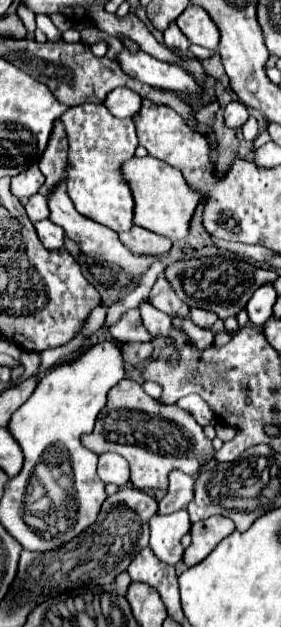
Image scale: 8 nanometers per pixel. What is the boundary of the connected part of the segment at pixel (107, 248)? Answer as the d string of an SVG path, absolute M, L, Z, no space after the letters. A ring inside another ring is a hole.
M66 178L60 180L56 184L56 190L48 192L48 208L50 208L50 220L58 226L64 228L66 236L72 238L74 242L78 242L80 250L88 256L94 256L94 258L104 258L108 262L116 262L118 266L122 266L126 272L132 272L132 274L142 274L144 270L150 268L152 260L150 258L142 258L142 256L136 256L132 254L120 240L118 240L118 234L112 232L110 228L104 228L102 224L94 222L94 220L88 220L84 216L80 216L80 212L76 212L72 200L68 200L68 194L64 192L64 184L66 184Z

